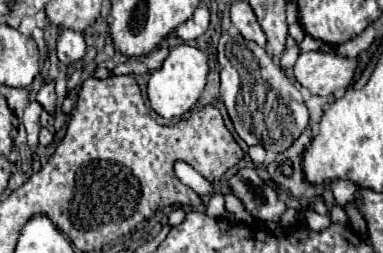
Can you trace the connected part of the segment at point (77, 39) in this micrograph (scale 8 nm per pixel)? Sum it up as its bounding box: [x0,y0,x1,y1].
[57,31,87,67]

